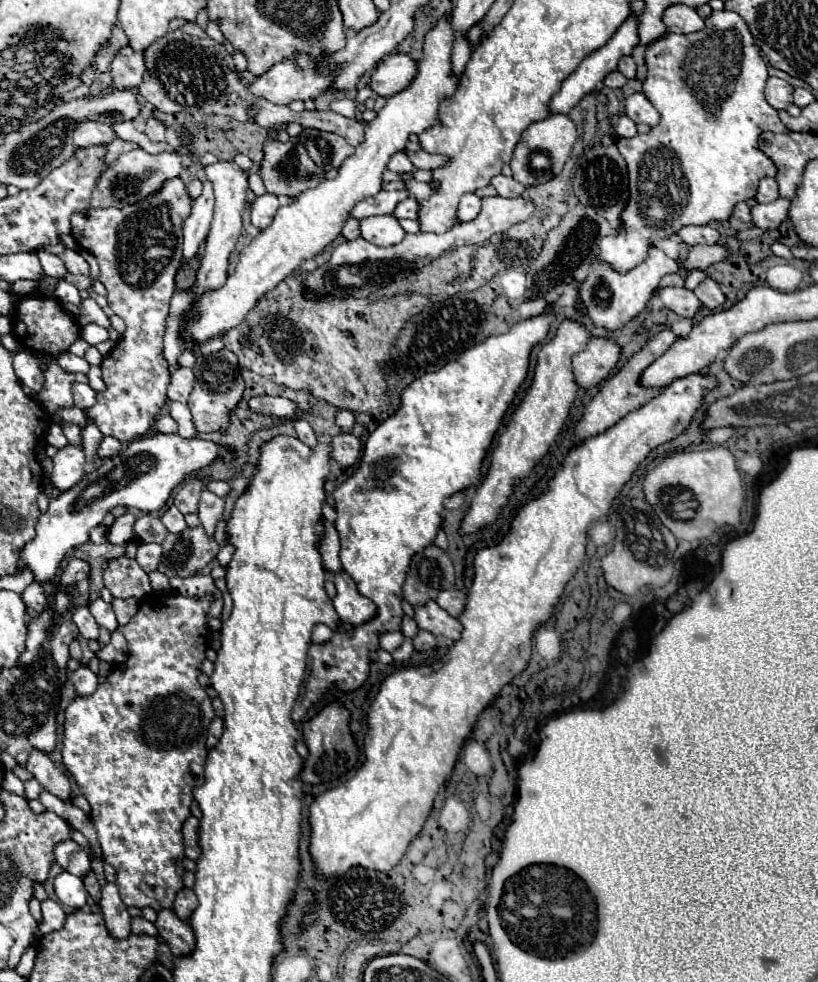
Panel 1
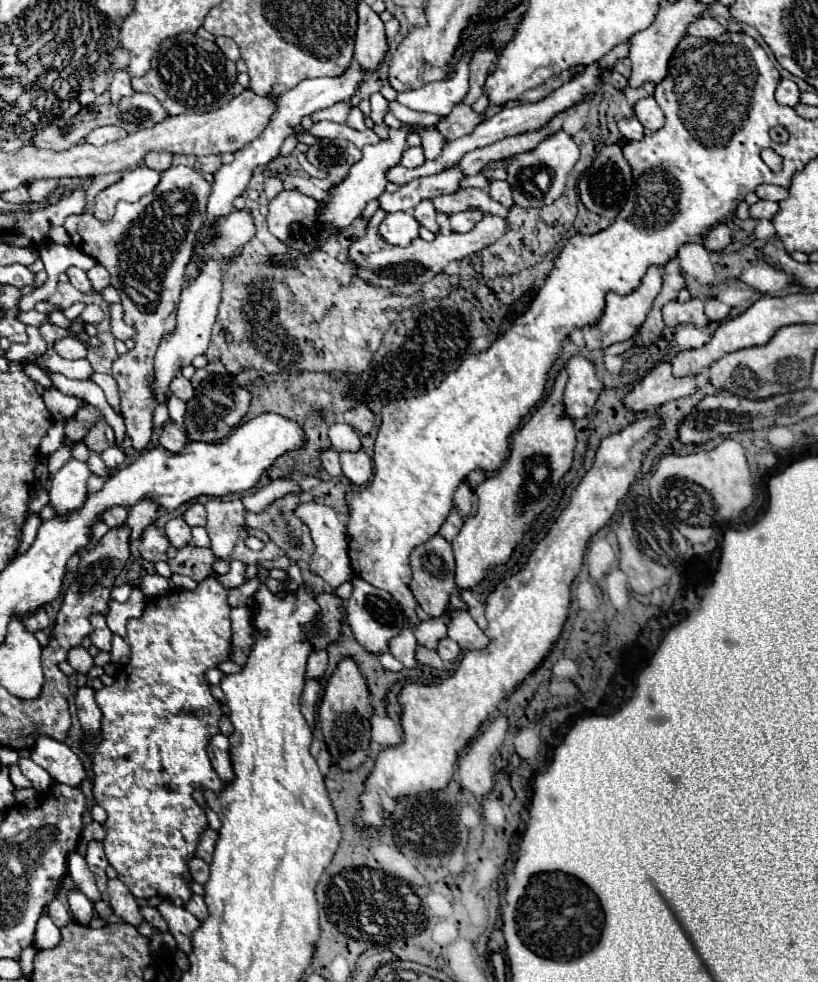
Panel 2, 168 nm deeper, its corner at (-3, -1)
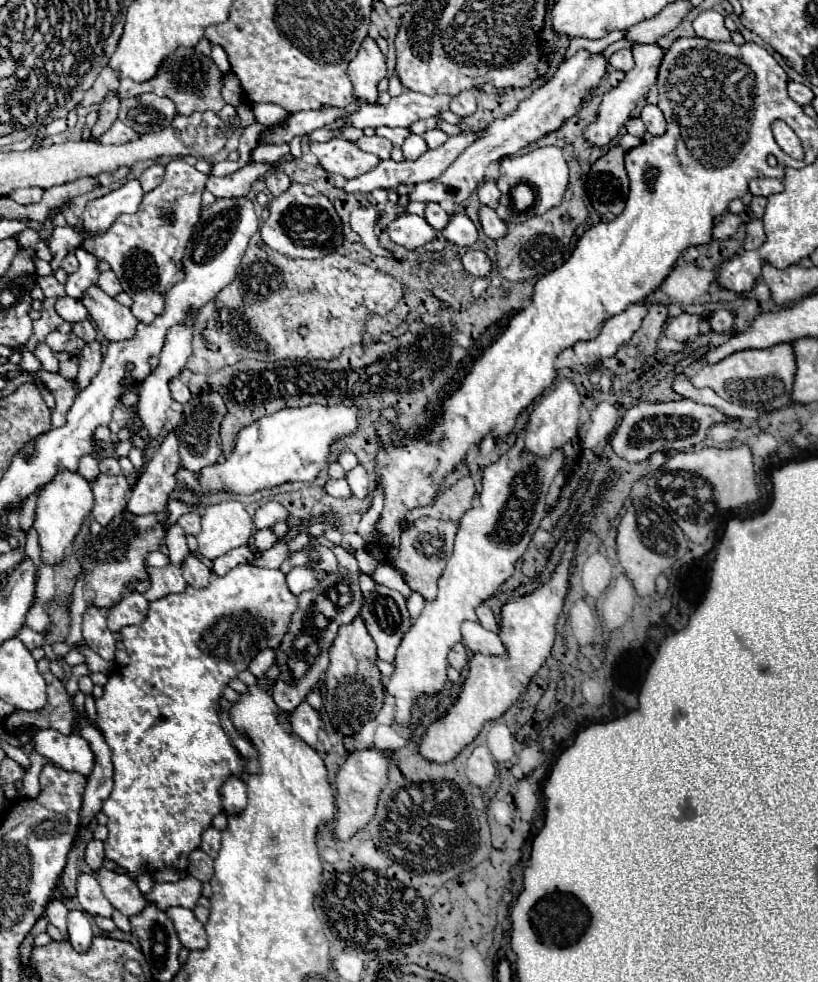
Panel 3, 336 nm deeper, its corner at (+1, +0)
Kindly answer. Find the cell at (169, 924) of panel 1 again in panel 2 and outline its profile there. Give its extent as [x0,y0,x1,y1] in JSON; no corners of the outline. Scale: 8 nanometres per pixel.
[158,901,200,953]

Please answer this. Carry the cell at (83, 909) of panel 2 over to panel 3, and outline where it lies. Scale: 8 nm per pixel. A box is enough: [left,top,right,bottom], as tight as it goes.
[68,910,94,950]

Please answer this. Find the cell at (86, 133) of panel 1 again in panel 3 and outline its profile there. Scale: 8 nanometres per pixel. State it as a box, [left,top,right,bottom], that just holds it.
[98,120,136,144]

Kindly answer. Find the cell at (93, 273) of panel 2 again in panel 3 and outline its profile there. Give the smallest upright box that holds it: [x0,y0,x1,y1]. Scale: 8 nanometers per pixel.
[96,270,122,296]

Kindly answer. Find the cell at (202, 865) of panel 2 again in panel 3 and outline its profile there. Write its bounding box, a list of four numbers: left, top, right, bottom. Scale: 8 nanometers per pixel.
[188,848,214,882]

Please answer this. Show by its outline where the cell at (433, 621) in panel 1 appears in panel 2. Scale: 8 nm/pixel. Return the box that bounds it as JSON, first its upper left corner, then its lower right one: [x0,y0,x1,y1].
[448,611,490,649]

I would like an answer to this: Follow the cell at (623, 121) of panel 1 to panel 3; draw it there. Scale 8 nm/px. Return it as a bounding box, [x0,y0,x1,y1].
[624,118,646,138]

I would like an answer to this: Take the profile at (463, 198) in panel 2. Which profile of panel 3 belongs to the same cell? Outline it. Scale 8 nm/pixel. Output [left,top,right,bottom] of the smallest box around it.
[478,206,506,240]

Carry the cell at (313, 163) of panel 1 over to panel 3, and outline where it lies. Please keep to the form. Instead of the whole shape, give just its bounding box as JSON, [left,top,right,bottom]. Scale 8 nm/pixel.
[310,138,380,178]

